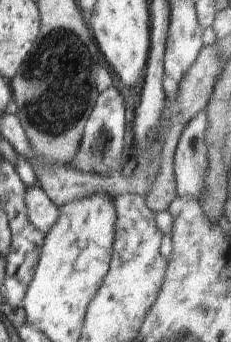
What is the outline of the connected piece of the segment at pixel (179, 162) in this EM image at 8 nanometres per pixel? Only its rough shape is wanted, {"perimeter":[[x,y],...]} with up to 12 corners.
{"perimeter":[[208,116],[183,129],[174,158],[176,194],[198,198],[208,167]]}

